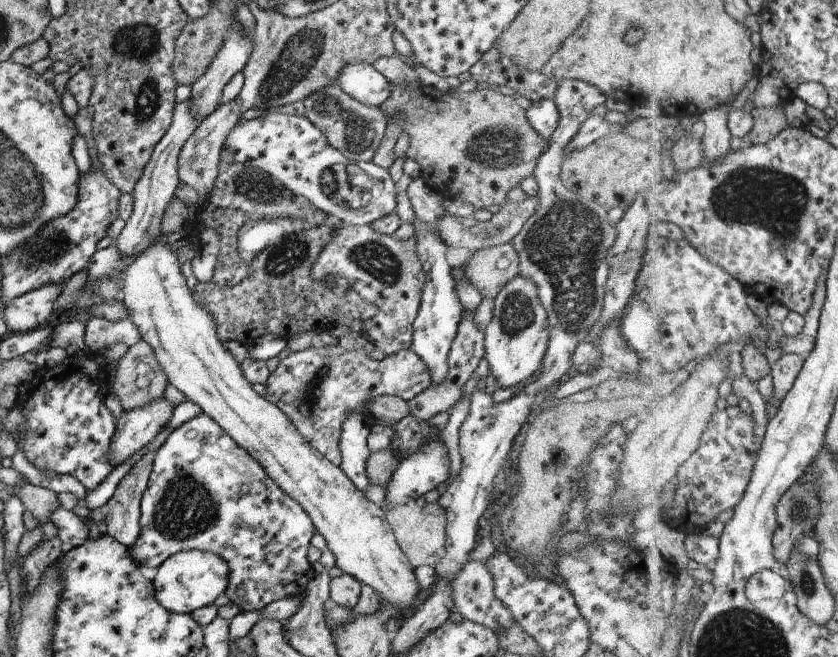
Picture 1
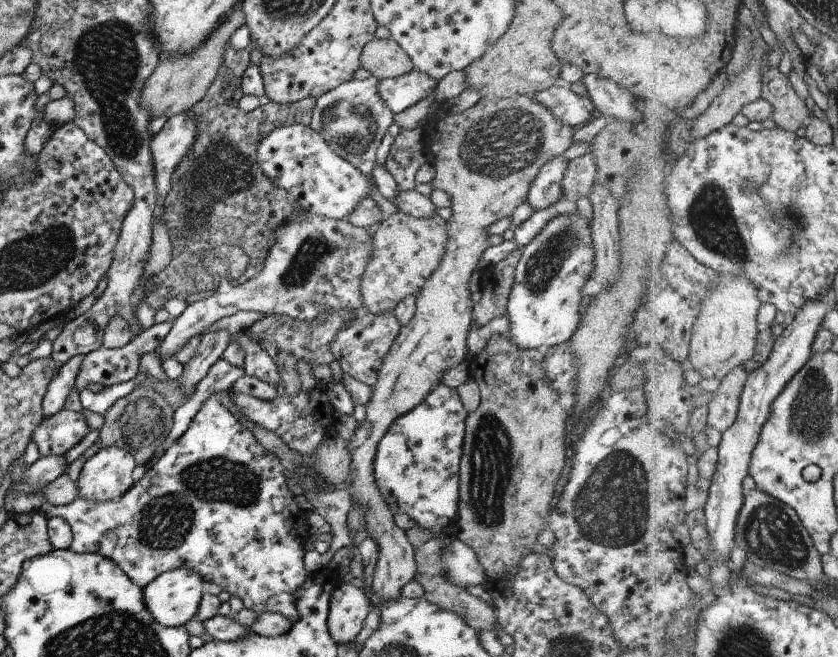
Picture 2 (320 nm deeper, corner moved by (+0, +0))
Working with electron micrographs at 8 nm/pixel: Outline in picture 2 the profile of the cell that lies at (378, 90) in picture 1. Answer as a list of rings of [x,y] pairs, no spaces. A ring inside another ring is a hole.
[[[415,68],[398,77],[378,80],[377,92],[392,113],[424,99],[436,87],[434,78]]]

